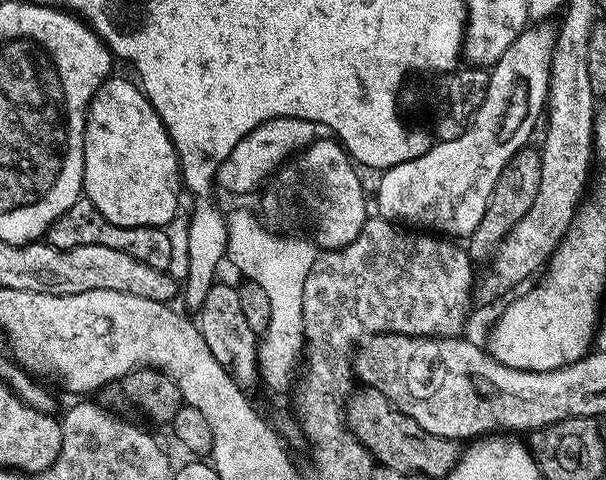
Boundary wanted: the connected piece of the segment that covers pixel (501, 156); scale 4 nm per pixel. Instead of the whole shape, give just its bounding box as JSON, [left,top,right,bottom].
[378,24,555,239]

